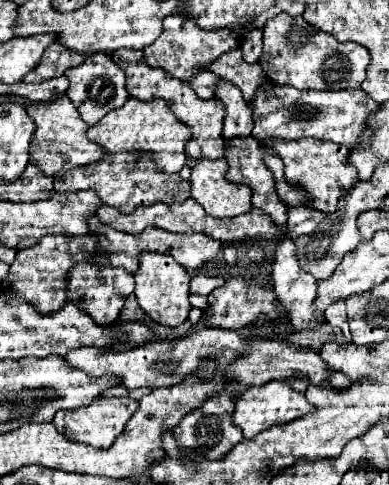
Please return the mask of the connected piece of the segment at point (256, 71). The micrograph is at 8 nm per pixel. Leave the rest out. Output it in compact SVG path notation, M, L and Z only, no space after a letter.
M234 49L228 55L222 55L220 59L216 59L214 65L210 65L210 71L222 79L234 83L244 93L246 103L252 103L258 87L262 87L262 83L266 83L266 73L262 71L262 67L246 63L242 59L240 49Z

